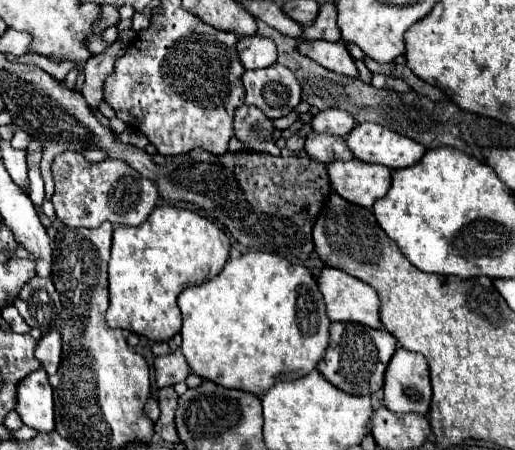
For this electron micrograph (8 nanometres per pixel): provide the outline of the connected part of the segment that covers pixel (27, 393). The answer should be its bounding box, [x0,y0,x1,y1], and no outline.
[17,369,55,433]

